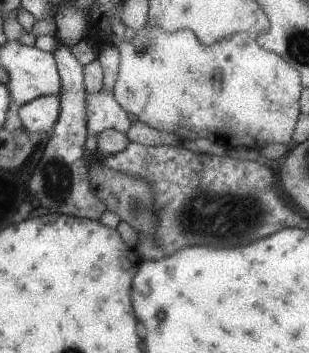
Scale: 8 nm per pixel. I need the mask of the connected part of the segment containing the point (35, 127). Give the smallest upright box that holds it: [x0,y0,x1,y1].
[18,95,60,133]

